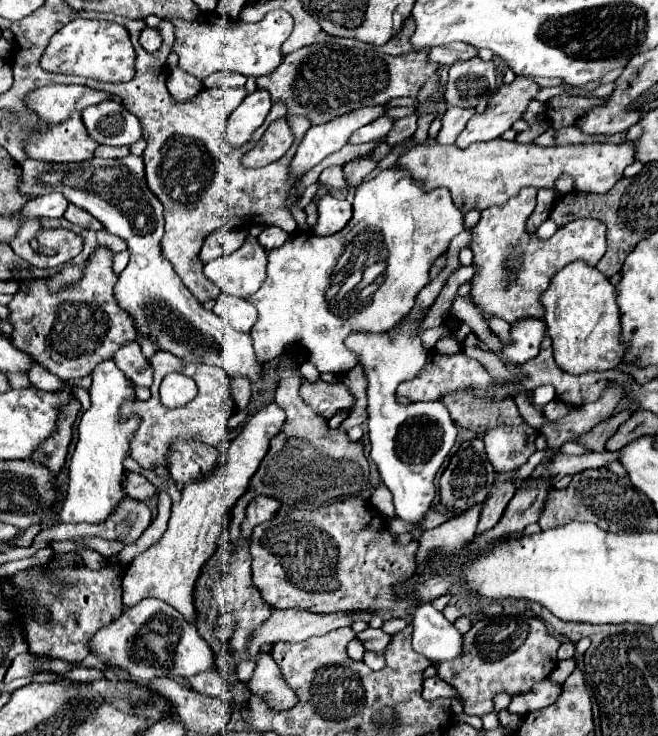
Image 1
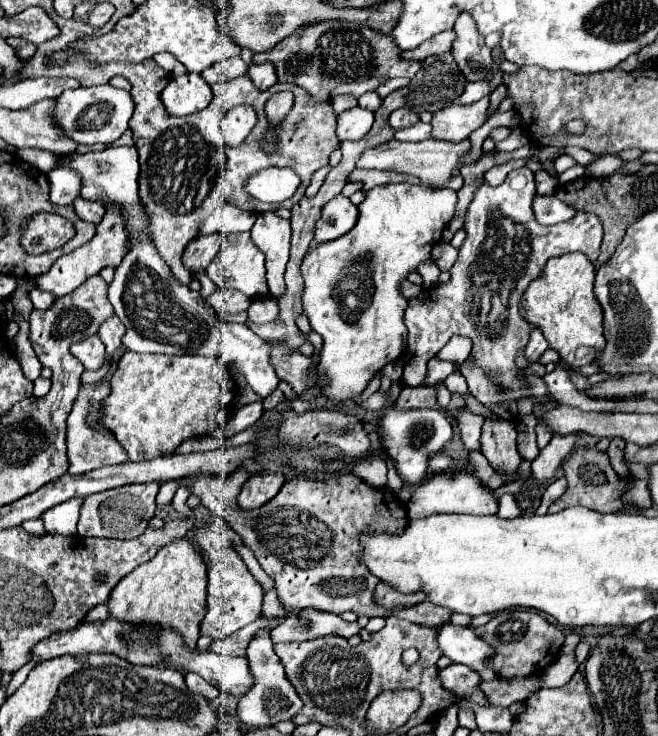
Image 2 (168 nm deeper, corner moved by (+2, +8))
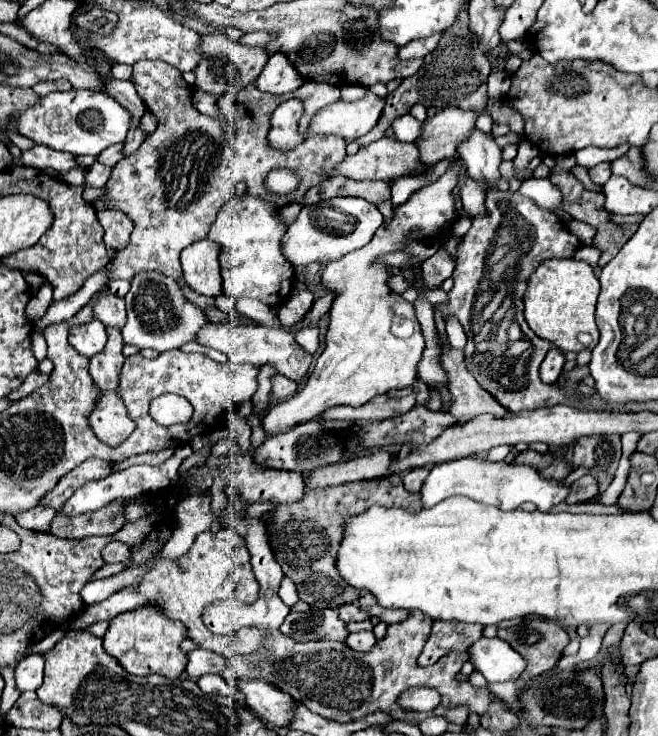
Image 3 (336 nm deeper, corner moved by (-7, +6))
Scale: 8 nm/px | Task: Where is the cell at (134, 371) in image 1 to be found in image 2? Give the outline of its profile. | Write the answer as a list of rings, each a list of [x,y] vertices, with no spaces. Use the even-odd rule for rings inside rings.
[[[116,315],[100,325],[98,335],[100,335],[102,343],[106,345],[106,353],[108,353],[110,357],[122,347],[122,337],[124,337],[124,333],[126,333],[126,329],[124,329],[122,321],[120,321]]]

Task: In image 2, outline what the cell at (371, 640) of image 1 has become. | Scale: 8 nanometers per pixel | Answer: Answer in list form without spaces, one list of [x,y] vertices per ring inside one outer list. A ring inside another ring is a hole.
[[[288,611],[288,619],[270,631],[272,643],[280,641],[306,641],[314,639],[320,635],[342,635],[342,637],[352,637],[360,633],[360,625],[348,623],[338,615],[328,615],[322,611]]]

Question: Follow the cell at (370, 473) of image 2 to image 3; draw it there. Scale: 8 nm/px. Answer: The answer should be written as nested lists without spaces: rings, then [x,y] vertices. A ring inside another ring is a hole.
[[[373,451],[365,457],[357,457],[351,461],[341,461],[329,467],[315,469],[307,485],[309,487],[333,487],[349,481],[363,481],[363,479],[377,479],[385,477],[385,469],[389,469],[391,455],[387,451]]]

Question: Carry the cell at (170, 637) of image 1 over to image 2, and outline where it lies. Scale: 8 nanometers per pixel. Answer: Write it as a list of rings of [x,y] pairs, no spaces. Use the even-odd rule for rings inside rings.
[[[104,619],[104,621],[84,621],[80,627],[58,631],[46,639],[42,639],[32,649],[34,661],[46,661],[60,655],[90,655],[90,653],[102,653],[102,655],[118,655],[126,659],[132,665],[150,665],[150,667],[172,667],[182,669],[184,673],[194,671],[202,675],[206,681],[216,685],[222,691],[234,693],[236,697],[242,695],[244,689],[252,685],[252,675],[248,671],[246,657],[224,657],[214,651],[198,651],[186,647],[184,637],[170,625],[152,625],[152,623],[126,623],[118,619]]]

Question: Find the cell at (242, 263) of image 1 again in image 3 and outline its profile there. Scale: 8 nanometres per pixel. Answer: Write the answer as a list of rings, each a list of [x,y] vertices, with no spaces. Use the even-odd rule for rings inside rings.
[[[249,193],[245,195],[233,195],[217,213],[217,221],[213,223],[207,239],[213,239],[219,247],[221,247],[221,275],[223,275],[223,291],[233,297],[233,299],[241,299],[241,297],[253,297],[269,307],[279,307],[291,293],[293,287],[293,265],[289,265],[289,261],[285,261],[285,257],[281,257],[281,237],[285,233],[285,225],[281,223],[279,215],[277,215],[277,205],[259,197],[253,197]]]

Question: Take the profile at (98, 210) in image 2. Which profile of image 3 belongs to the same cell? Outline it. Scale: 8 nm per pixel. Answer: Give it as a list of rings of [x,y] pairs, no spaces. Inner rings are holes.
[[[101,209],[97,217],[105,229],[105,245],[111,251],[121,251],[129,245],[129,235],[133,231],[133,221],[119,209]]]

